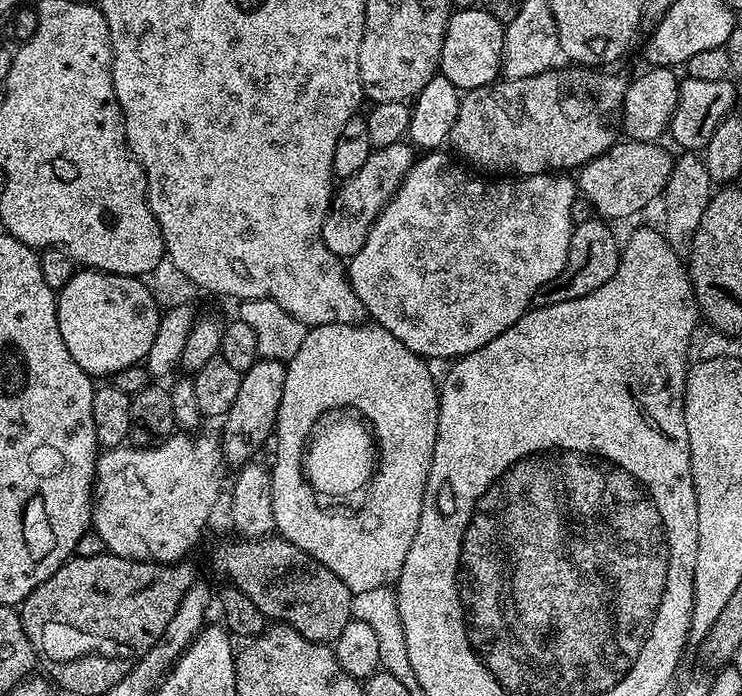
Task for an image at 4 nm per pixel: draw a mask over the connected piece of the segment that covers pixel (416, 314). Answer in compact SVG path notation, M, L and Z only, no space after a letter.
M432 150L421 155L415 164L405 174L400 188L396 195L377 216L372 228L365 238L365 245L362 246L351 259L347 261L348 281L358 294L365 313L381 328L390 330L402 346L414 350L414 354L424 357L429 362L435 360L448 360L455 362L460 357L486 346L486 342L494 342L502 330L510 330L518 318L533 307L538 290L546 286L566 266L566 258L570 250L570 238L572 237L573 223L570 218L570 206L578 199L578 184L568 174L545 174L543 176L521 176L519 178L485 178L483 175L471 176L467 167L459 168L457 161L451 155L443 156L445 153L440 150Z

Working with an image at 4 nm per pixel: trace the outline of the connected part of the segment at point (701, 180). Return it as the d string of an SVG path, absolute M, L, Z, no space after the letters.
M688 150L675 157L670 178L660 199L655 201L656 213L653 214L651 223L682 258L687 258L692 253L694 234L698 234L698 226L702 226L702 214L706 214L706 206L713 191L714 181L706 170L703 155Z

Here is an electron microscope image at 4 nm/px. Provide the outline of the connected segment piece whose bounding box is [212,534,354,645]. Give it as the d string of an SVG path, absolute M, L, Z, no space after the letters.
M279 534L264 536L261 540L232 538L229 544L220 544L213 550L212 560L216 563L218 571L232 576L230 584L250 598L257 610L261 611L269 621L288 624L294 630L298 630L298 634L314 642L331 645L342 634L346 624L352 620L354 593L348 589L346 582L342 582L338 574L319 564L310 554L298 550L298 546L294 546Z

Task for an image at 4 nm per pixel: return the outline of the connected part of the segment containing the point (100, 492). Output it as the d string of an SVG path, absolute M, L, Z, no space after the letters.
M173 434L167 440L153 444L151 448L139 446L121 446L119 448L109 448L101 451L96 457L96 483L94 485L94 499L92 501L92 528L102 538L105 549L114 556L125 556L131 560L155 560L158 564L174 564L185 559L184 556L200 540L200 535L204 532L204 527L208 524L208 519L212 516L212 511L216 508L216 503L220 500L220 483L224 476L220 473L220 468L225 467L224 450L220 446L220 441L214 435L196 436L200 434Z

